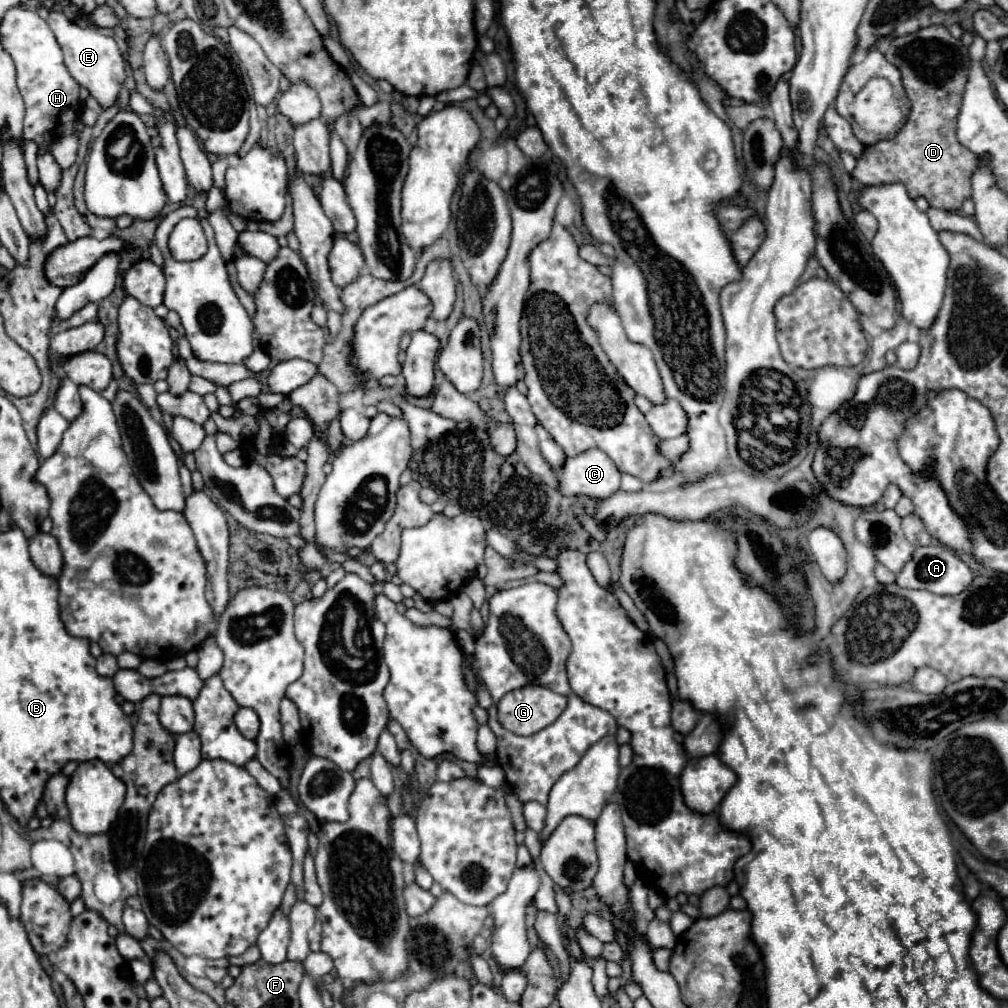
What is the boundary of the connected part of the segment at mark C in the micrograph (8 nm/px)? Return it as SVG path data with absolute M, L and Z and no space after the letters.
M589 449L579 457L569 457L561 469L561 493L585 495L591 499L603 499L619 491L621 473L601 449Z

